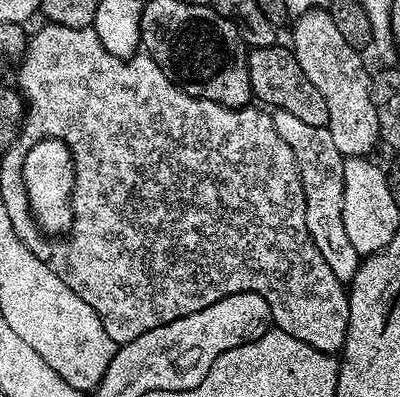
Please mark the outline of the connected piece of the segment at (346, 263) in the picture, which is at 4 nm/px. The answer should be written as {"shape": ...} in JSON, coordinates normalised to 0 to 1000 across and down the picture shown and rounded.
{"shape":[[[688,280],[678,290],[693,335],[703,335],[703,355],[723,365],[733,395],[743,406],[743,426],[753,446],[753,466],[763,486],[763,567],[773,577],[773,597],[783,617],[813,647],[813,668],[833,678],[833,698],[843,698],[863,718],[875,715],[878,700],[893,688],[903,647],[893,627],[873,610],[863,587],[858,554],[858,406],[843,365],[833,365],[833,345],[815,320],[763,315],[733,285]]]}

